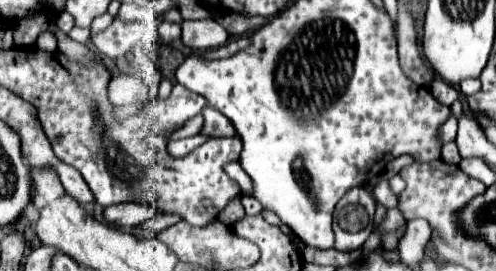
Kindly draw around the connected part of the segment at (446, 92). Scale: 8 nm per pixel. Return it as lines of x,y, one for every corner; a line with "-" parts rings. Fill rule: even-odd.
440,78
435,79
429,85
430,92
438,102
451,106
459,99
459,92
446,81

